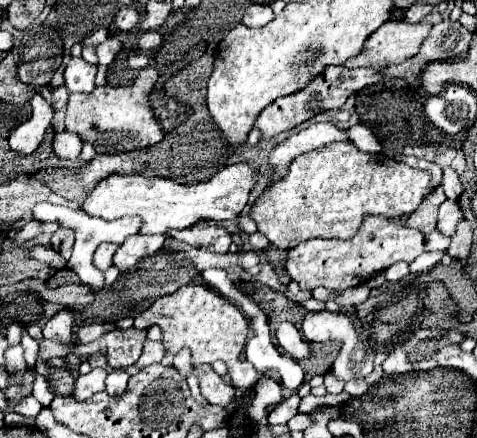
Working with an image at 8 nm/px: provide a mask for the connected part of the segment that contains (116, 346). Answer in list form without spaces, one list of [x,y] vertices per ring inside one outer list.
[[[130,327],[126,331],[112,329],[112,331],[104,333],[96,343],[86,345],[86,355],[92,353],[94,347],[96,349],[106,347],[106,359],[112,367],[116,367],[116,369],[128,367],[140,357],[146,335],[148,335],[146,329],[136,329],[136,327]]]

